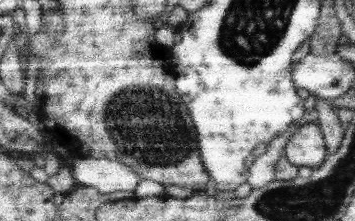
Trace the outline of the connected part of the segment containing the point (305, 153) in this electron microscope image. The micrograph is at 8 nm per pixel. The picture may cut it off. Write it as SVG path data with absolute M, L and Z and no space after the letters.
M316 123L302 125L286 143L284 157L290 165L316 169L326 159L326 147Z

